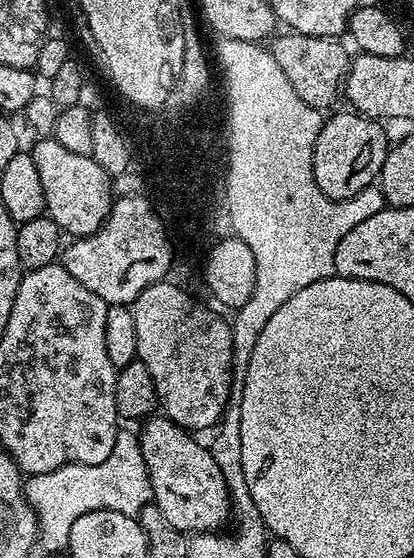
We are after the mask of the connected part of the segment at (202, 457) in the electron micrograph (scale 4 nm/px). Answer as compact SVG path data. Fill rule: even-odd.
M152 415L139 426L142 459L148 468L154 503L166 515L166 523L185 535L219 530L230 517L228 484L214 463L207 444L195 441L193 434L174 424L169 417Z

